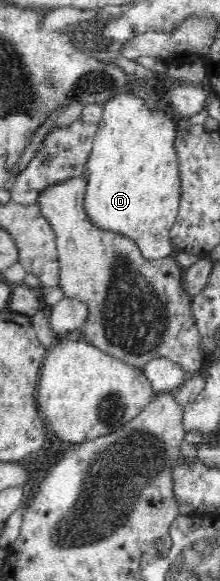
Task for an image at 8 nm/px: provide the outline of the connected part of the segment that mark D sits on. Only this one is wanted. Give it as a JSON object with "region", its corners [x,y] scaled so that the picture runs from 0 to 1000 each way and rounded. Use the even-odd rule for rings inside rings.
{"region":[[[536,164],[464,179],[445,224],[386,281],[373,351],[395,384],[432,398],[477,398],[518,410],[586,411],[668,448],[741,448],[786,429],[773,399],[809,370],[823,329],[805,269],[786,258],[809,210],[750,194],[745,182],[650,179],[623,169]]]}

